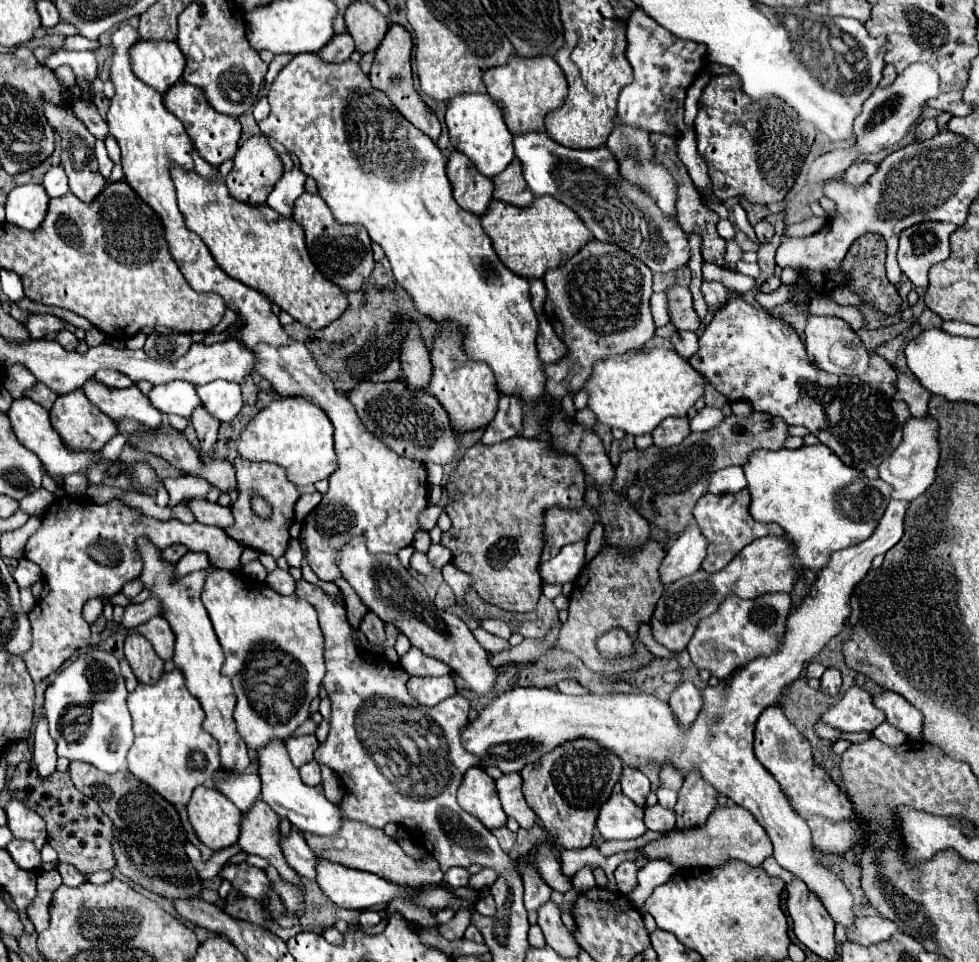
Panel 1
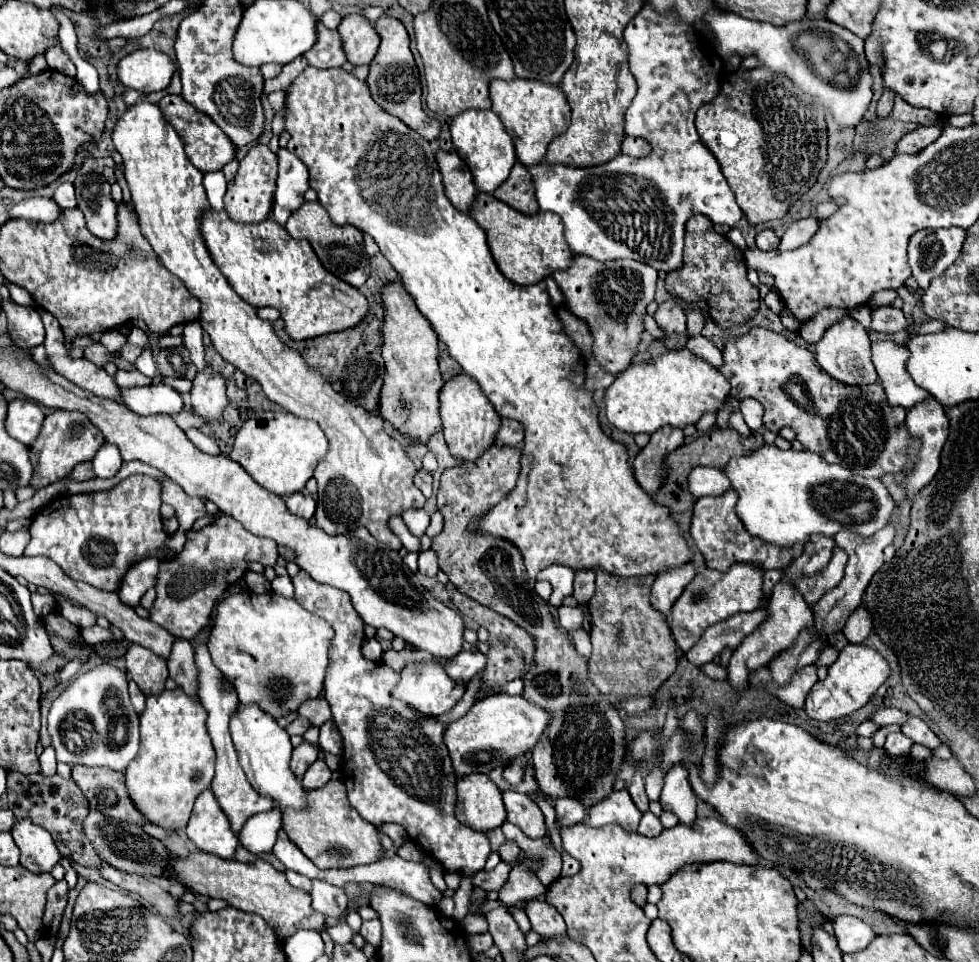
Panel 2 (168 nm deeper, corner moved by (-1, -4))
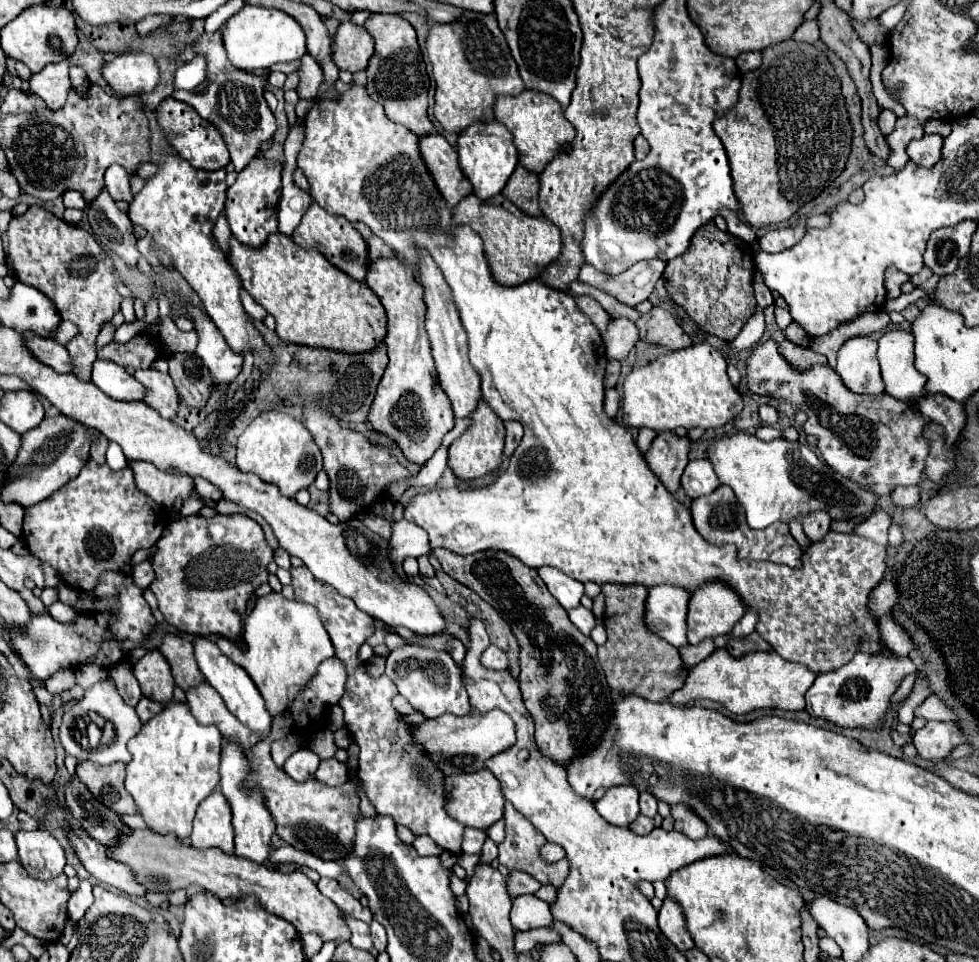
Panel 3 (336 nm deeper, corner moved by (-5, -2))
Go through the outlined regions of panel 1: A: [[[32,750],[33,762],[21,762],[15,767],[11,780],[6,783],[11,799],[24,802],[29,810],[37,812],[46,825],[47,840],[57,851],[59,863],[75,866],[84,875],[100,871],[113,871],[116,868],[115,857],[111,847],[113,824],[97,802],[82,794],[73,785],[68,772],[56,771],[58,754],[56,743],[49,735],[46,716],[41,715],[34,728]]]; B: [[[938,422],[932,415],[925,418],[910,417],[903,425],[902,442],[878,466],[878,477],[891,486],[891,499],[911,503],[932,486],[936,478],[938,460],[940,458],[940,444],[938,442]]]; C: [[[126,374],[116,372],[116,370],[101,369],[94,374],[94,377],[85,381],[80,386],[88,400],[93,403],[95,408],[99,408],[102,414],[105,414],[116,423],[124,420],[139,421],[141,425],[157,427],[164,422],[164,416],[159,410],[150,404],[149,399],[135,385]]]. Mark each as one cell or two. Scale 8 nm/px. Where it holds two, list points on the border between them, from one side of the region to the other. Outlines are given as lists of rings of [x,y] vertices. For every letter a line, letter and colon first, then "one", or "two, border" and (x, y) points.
A: two, border (31, 763), (36, 767), (37, 773), (41, 777), (46, 777), (55, 771)
B: one
C: two, border (93, 377), (111, 388), (124, 388), (134, 385)

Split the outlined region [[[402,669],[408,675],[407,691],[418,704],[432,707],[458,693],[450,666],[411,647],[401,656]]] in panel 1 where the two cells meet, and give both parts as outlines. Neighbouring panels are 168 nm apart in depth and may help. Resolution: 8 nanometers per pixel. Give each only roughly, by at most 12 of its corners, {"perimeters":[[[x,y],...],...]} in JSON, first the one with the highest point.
{"perimeters":[[[411,647],[399,664],[408,677],[453,674],[450,666]],[[455,674],[408,677],[407,691],[432,707],[458,693]]]}

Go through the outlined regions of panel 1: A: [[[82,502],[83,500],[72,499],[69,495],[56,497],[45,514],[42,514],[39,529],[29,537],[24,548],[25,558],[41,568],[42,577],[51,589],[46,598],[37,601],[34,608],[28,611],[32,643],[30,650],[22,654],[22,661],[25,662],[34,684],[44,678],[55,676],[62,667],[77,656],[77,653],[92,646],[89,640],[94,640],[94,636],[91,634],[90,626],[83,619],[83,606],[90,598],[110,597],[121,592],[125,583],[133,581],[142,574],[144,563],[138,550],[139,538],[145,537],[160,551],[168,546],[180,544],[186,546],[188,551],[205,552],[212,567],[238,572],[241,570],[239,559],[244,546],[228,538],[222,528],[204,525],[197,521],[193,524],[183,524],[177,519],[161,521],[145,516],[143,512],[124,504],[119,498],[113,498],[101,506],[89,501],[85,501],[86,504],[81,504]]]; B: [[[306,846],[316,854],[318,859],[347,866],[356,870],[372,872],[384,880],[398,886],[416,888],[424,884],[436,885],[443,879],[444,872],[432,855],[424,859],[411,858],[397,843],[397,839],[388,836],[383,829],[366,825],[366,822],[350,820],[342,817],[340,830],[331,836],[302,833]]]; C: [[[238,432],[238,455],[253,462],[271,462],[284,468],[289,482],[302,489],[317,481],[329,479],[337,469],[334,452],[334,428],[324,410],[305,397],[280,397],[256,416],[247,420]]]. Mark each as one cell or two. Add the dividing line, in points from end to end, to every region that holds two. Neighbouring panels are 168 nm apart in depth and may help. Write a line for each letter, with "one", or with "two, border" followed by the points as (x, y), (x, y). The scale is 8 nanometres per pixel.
A: one
B: one
C: one

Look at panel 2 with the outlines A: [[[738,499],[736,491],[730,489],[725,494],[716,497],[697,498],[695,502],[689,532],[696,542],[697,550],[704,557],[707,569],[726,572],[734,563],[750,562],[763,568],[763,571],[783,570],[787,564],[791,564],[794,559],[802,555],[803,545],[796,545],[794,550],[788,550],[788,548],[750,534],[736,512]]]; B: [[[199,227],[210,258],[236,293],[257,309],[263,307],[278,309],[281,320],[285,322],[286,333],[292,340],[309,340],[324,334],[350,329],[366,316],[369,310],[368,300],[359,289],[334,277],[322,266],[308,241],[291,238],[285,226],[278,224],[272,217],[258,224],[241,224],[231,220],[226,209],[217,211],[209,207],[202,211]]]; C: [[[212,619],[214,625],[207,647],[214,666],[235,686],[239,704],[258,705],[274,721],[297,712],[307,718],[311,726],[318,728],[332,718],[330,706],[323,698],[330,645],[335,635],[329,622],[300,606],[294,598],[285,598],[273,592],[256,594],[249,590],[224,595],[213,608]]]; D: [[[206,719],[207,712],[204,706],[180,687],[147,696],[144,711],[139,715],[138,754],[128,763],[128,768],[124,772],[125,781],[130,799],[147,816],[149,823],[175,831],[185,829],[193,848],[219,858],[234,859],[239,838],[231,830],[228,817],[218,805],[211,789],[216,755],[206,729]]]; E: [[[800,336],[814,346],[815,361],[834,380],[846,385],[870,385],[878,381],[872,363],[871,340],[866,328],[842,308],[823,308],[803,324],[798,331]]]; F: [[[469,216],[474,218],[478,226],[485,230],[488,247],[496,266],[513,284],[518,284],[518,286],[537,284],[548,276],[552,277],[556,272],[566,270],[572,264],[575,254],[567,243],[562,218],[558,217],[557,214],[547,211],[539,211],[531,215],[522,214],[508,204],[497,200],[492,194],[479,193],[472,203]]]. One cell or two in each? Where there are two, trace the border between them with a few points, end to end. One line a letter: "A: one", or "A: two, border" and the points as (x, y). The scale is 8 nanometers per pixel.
A: one
B: one
C: two, border (322, 695), (308, 699), (297, 712)
D: two, border (210, 789), (204, 789), (195, 798), (188, 821), (184, 826), (185, 828)
E: two, border (848, 315), (845, 314), (832, 322), (812, 344)
F: one

